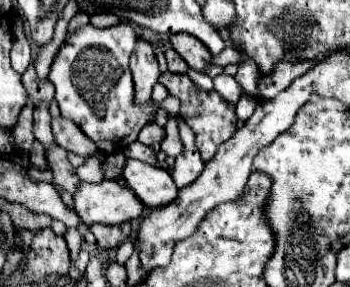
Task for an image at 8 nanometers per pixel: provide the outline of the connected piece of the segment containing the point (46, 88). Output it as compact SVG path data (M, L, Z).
M28 67L26 73L22 75L22 83L24 83L24 87L26 87L30 99L34 101L34 105L36 105L38 101L50 103L50 101L54 99L54 85L52 85L48 79L44 79L44 81L38 79L38 77L36 77L36 71L32 71L30 67Z

